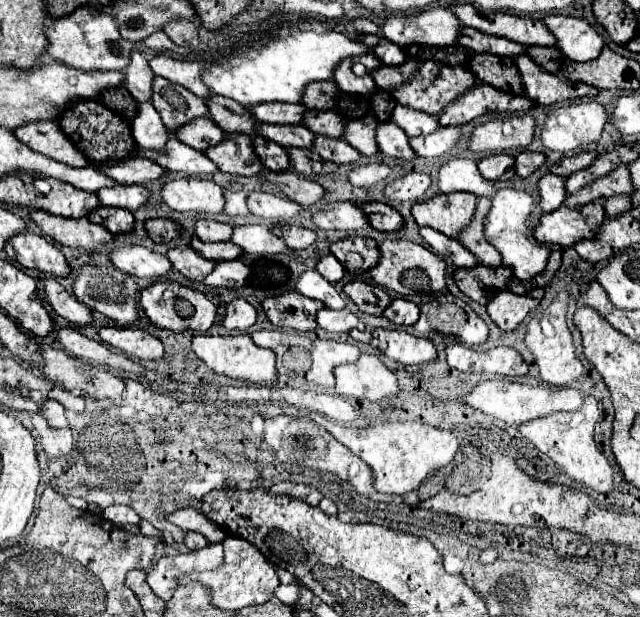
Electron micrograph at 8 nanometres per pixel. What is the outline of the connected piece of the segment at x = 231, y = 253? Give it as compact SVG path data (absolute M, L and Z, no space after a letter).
M193 236L189 240L189 246L193 246L193 250L197 254L201 254L207 260L235 260L241 256L239 246L231 244L231 242L201 242L197 236Z

